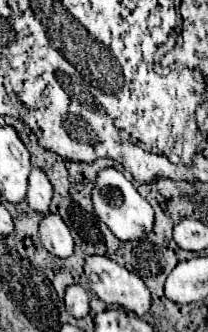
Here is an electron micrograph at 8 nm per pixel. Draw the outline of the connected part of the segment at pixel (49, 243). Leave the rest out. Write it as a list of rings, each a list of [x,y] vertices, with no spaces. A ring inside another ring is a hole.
[[[48,213],[40,223],[40,239],[42,245],[60,259],[68,259],[74,253],[74,239],[66,223],[58,217]]]

